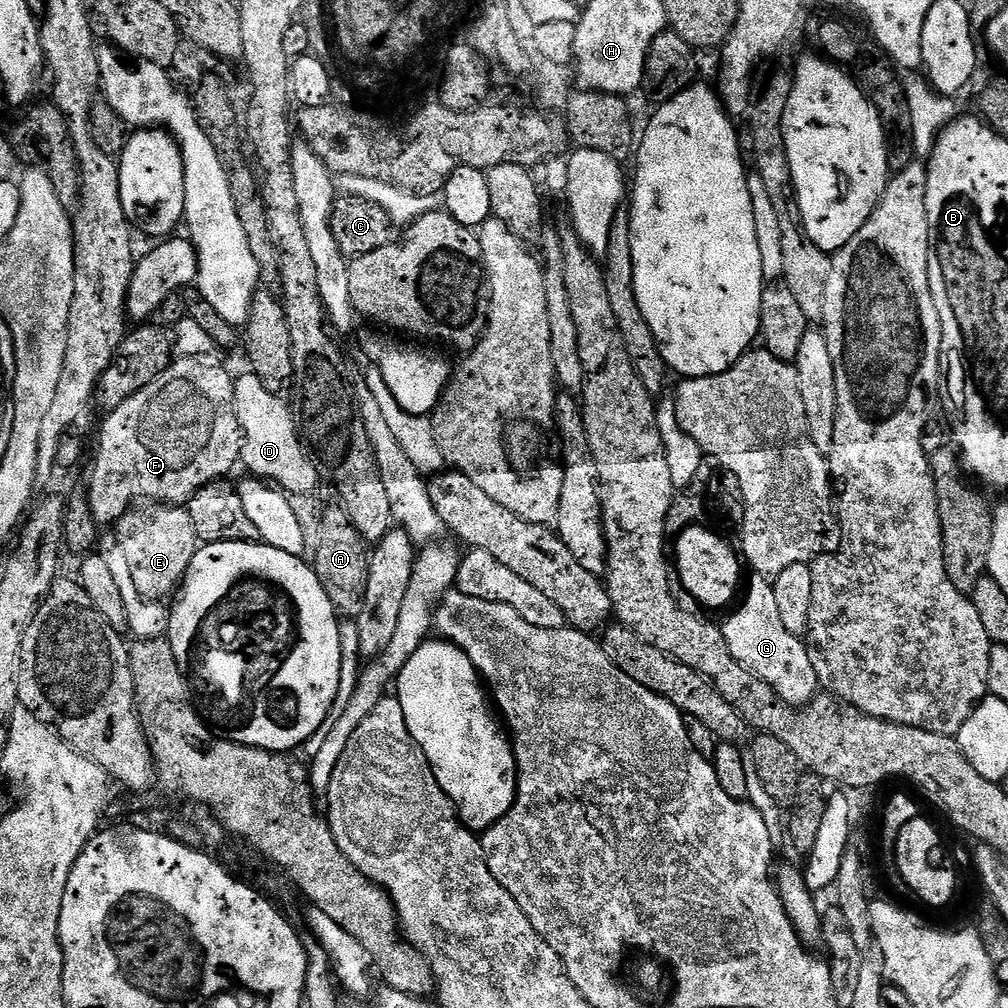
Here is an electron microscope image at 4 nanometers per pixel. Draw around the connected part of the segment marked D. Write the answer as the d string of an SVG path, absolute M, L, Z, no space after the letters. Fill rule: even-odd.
M245 374L244 377L235 381L234 390L236 413L240 423L242 433L242 464L248 467L253 477L263 478L271 482L277 489L285 493L297 496L298 494L312 494L317 491L316 487L320 484L322 473L313 457L310 455L305 443L300 439L300 432L296 428L296 417L293 409L284 405L285 401L279 396L270 394L266 386L258 377Z

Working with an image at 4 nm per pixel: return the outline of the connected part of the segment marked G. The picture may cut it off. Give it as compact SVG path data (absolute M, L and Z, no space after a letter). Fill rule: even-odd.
M753 575L751 579L746 584L748 597L739 601L740 609L728 621L723 621L724 641L732 657L742 667L766 682L766 686L774 689L786 703L801 709L811 704L821 691L818 674L814 674L814 662L810 662L807 643L786 630L771 583L762 576Z

